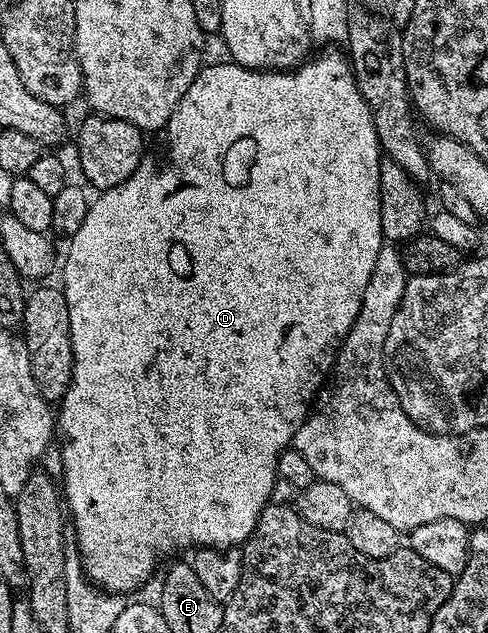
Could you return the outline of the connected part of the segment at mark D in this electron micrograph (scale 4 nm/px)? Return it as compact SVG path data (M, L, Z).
M322 55L319 59L311 58L303 62L297 69L289 71L253 71L241 67L239 63L225 61L203 66L197 77L188 85L184 97L176 105L172 117L168 117L165 127L157 136L158 144L154 151L147 150L142 156L142 163L120 185L110 187L101 192L91 202L88 217L84 217L84 225L69 236L70 248L66 251L66 264L62 267L60 286L68 301L68 321L70 322L70 340L74 354L72 381L68 393L60 401L56 411L56 435L62 438L62 483L66 486L64 503L70 506L70 515L74 518L72 535L76 540L78 554L82 557L82 567L90 582L103 591L111 593L127 593L142 587L150 579L150 574L158 567L158 559L178 551L181 547L201 549L216 547L219 549L238 549L246 542L246 538L256 529L256 521L260 513L270 502L270 494L274 488L274 480L278 478L278 458L293 444L294 434L310 414L319 391L322 390L338 355L340 344L346 340L346 335L352 329L356 313L360 313L360 301L364 297L364 289L368 289L368 277L372 277L372 268L376 265L376 253L384 246L382 226L380 225L380 165L384 158L382 148L378 146L376 125L372 121L372 113L360 93L354 80L354 72L347 60L338 55Z

